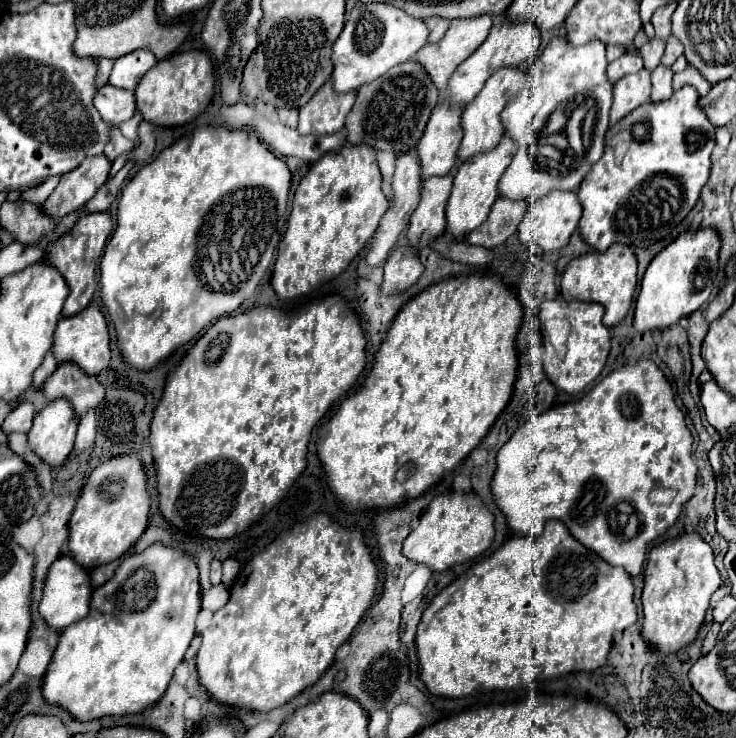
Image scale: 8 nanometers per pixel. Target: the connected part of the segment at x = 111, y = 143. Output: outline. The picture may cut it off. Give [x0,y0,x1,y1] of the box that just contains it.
[104,128,134,160]

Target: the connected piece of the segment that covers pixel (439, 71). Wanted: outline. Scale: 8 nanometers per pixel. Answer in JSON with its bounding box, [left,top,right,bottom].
[416,14,492,92]

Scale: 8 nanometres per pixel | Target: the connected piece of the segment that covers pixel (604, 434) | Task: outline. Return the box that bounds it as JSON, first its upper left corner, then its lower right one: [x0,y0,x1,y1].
[492,360,696,576]

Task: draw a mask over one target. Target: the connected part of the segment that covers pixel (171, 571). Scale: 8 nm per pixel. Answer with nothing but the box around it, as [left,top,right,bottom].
[44,542,200,720]

